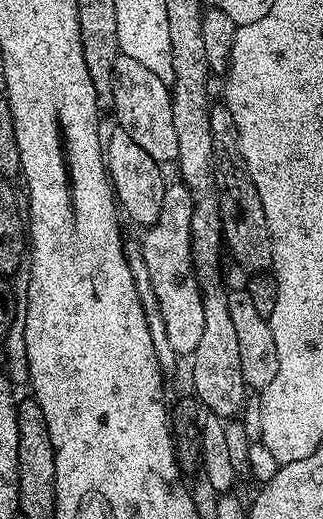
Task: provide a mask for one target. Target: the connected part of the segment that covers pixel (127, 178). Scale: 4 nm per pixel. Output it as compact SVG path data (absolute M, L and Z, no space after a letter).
M114 127L110 137L104 141L104 156L106 159L106 171L110 175L110 182L114 186L114 195L120 206L121 212L126 213L141 227L149 227L160 219L160 206L164 204L164 191L166 190L167 178L162 178L163 166L128 131L121 127Z

